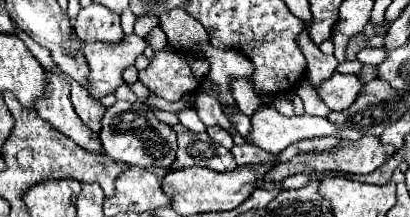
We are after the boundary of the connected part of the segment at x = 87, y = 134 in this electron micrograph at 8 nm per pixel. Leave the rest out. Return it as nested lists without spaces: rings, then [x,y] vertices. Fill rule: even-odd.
[[[48,73],[46,93],[44,99],[36,103],[36,111],[44,121],[48,121],[60,133],[68,135],[82,149],[98,155],[104,153],[100,137],[92,135],[92,129],[86,123],[82,123],[82,119],[76,115],[70,103],[70,85],[66,79]]]

